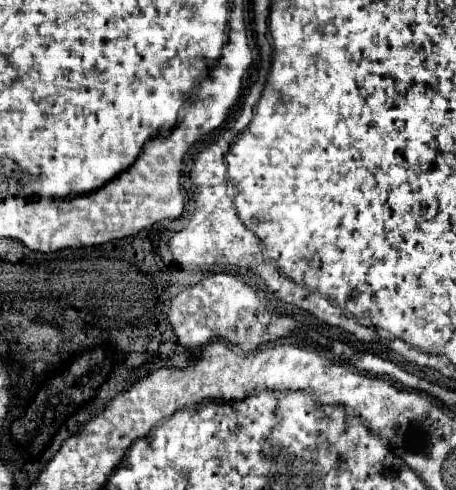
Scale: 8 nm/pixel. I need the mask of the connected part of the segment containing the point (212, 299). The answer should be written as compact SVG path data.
M216 273L212 277L206 277L202 283L188 287L180 295L176 295L170 303L168 319L180 345L190 349L204 347L214 337L222 337L230 343L236 343L244 351L252 351L252 347L258 347L260 343L290 337L294 329L300 327L288 315L270 313L260 303L258 293L252 287L244 285L238 277L228 273Z

